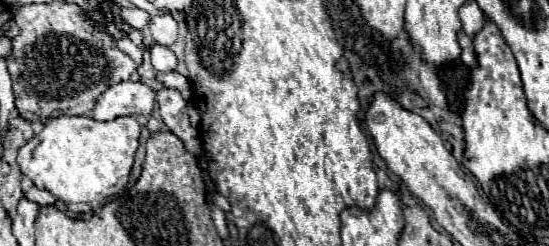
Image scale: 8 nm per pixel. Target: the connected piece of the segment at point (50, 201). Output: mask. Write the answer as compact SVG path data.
M32 187L30 191L26 191L24 197L28 201L36 203L38 207L46 207L46 205L54 205L56 203L56 197L52 197L52 193L48 193L46 189L36 189L36 187Z

